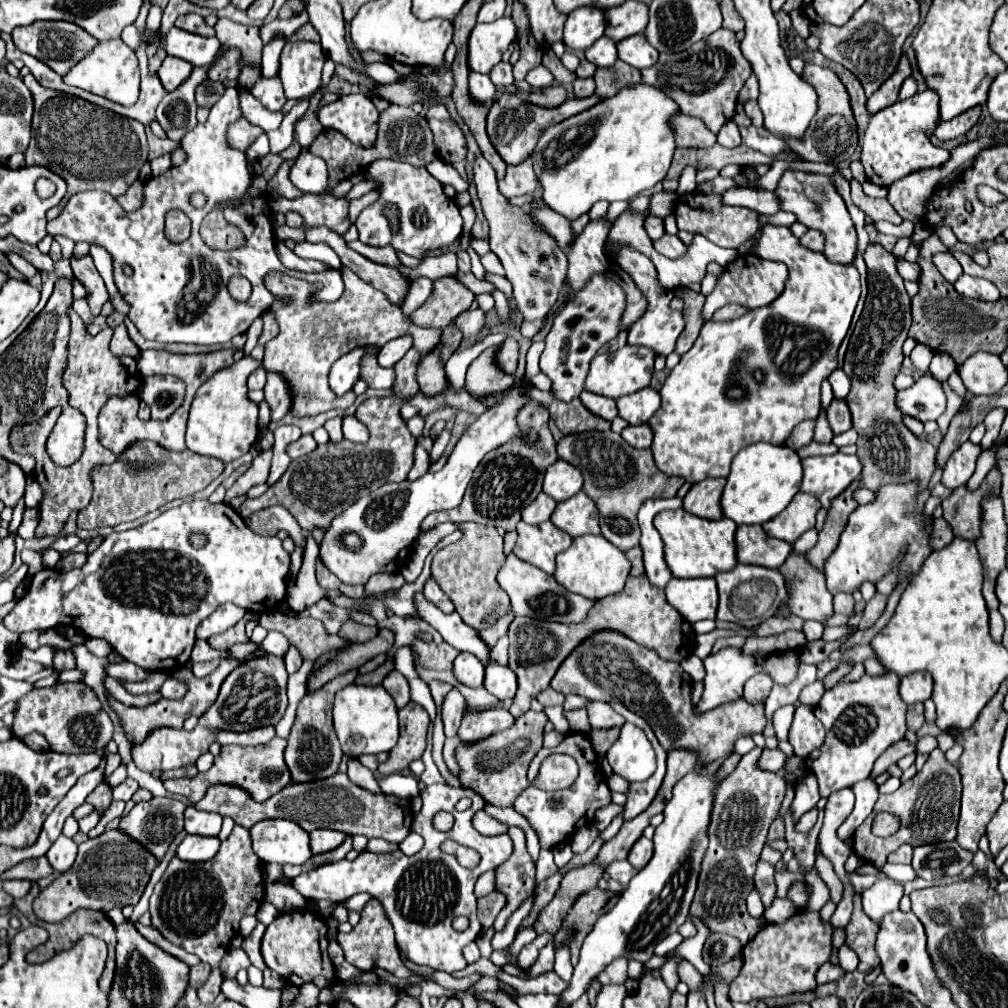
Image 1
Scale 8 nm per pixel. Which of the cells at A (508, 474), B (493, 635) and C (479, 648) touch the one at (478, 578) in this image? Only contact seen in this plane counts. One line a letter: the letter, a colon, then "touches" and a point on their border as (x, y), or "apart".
A: touches (478, 523)
B: touches (494, 623)
C: touches (465, 622)

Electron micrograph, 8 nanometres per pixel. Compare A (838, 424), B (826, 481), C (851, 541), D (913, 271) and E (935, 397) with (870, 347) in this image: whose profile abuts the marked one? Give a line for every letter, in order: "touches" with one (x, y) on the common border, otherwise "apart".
A: touches (849, 412)
B: touches (861, 464)
C: touches (903, 483)
D: touches (897, 271)
E: touches (895, 404)

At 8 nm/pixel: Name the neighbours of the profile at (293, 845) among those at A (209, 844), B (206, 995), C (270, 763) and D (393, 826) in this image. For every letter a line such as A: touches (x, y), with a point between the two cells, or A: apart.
A: apart
B: touches (251, 847)
C: apart
D: touches (283, 818)

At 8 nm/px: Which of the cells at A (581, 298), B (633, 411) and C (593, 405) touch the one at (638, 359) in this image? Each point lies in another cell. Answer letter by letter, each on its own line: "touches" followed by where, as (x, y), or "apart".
A: touches (588, 371)
B: touches (631, 394)
C: touches (600, 394)

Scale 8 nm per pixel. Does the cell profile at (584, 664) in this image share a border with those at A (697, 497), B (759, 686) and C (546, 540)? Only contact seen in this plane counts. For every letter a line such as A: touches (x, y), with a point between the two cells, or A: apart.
A: apart
B: touches (750, 703)
C: apart

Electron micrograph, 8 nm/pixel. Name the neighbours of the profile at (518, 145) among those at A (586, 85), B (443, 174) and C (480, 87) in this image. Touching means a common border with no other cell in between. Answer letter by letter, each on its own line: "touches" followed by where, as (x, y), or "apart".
A: touches (584, 97)
B: apart
C: touches (496, 100)

